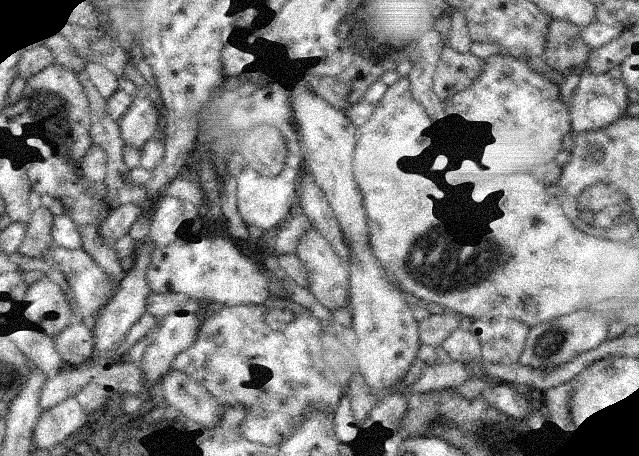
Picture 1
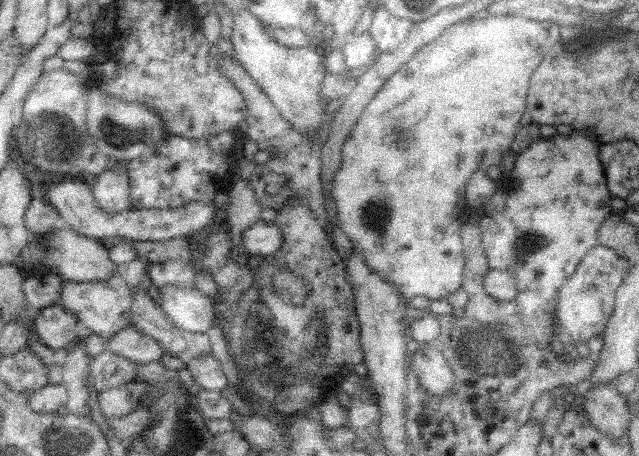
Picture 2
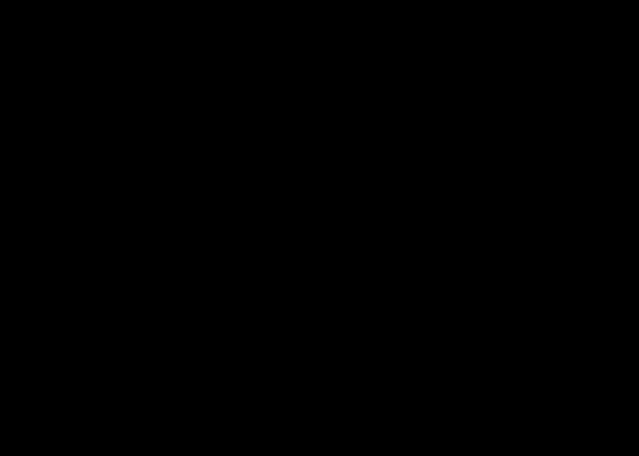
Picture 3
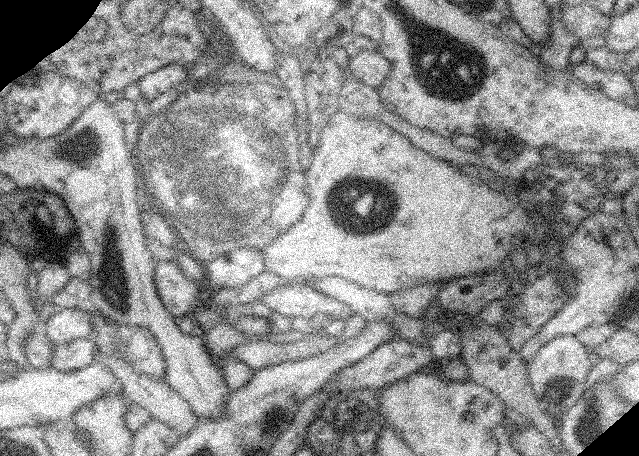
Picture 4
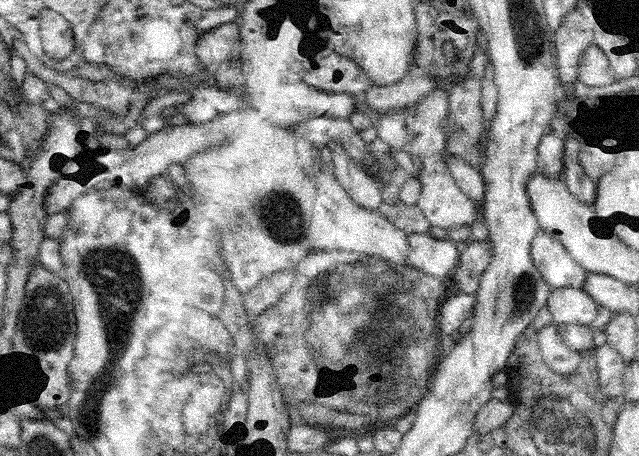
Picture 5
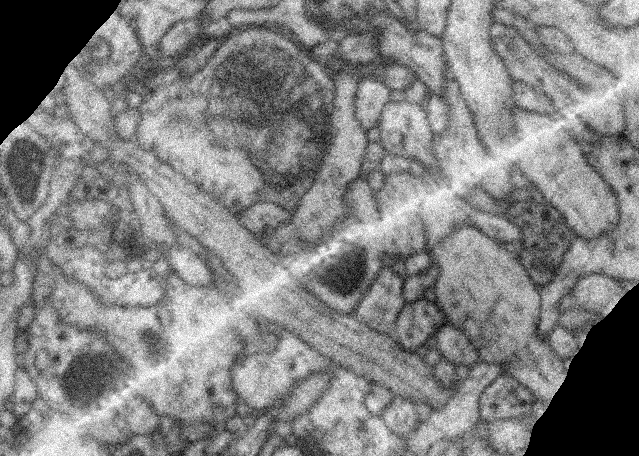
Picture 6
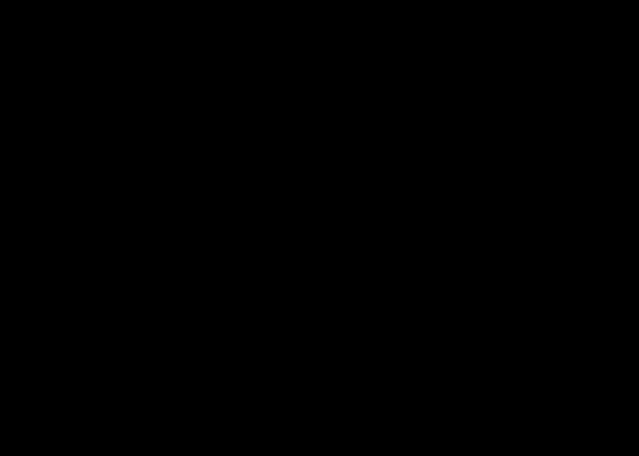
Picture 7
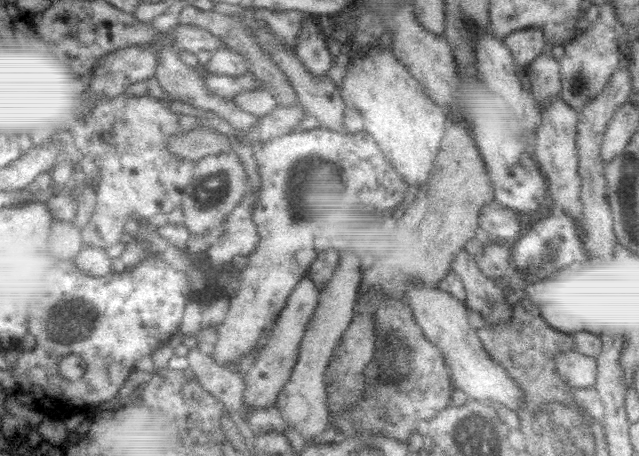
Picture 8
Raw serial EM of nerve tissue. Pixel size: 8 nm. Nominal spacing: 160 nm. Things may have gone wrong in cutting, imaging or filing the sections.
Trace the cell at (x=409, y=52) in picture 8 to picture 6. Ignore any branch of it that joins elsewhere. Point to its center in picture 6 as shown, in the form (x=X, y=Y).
(x=485, y=82)

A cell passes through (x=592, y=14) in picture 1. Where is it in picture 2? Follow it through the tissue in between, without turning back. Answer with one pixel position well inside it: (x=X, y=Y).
(x=636, y=291)

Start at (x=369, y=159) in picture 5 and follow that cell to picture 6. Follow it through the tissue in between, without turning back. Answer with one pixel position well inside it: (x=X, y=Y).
(x=378, y=307)

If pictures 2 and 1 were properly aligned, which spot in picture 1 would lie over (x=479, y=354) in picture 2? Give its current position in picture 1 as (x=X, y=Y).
(x=374, y=31)

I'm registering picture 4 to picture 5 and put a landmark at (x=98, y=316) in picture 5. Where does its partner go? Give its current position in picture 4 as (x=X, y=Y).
(x=432, y=24)

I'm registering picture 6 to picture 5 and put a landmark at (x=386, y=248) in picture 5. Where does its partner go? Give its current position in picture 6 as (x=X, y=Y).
(x=341, y=156)

